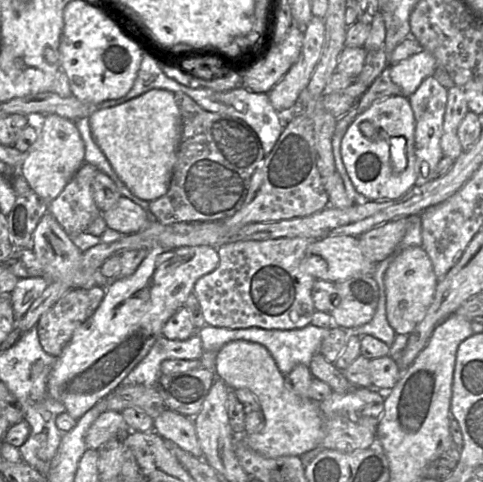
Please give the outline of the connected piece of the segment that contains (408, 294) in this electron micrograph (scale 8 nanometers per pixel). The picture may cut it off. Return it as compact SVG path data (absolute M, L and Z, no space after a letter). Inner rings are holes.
M423 247L403 250L390 264L384 275L386 316L396 334L410 335L431 305L438 278Z

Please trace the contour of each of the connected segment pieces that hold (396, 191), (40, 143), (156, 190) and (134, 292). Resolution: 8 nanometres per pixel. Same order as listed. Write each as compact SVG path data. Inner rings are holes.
M403 95L390 96L373 102L368 109L358 115L348 127L341 141L341 156L346 172L356 191L369 201L397 199L416 185L415 156L415 117L408 97ZM369 121L379 132L379 139L368 139L360 131L360 124Z
M57 114L41 117L38 137L33 146L25 153L19 173L33 190L46 203L54 200L85 163L84 143L75 121Z
M152 89L122 104L95 110L88 118L95 143L137 198L150 202L167 193L181 135L181 115L173 92Z
M194 246L194 247L178 247L178 248L163 248L156 247L149 250L147 256L141 262L136 271L125 278L116 280L111 285L106 287L104 298L96 311L83 324L81 324L73 333L71 340L64 347L61 354L57 357L55 364L49 374L47 381L47 392L49 398L60 402L65 411L74 419L79 420L87 413L97 402L106 397L109 393L115 390L123 381L123 379L143 360L148 354L155 341L162 336L162 329L168 319L181 307L184 306L188 296L193 293L196 281L212 272L219 265L219 255L216 248L210 246Z

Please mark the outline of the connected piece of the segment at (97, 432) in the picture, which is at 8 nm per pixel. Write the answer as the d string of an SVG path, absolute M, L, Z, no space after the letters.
M106 411L100 414L87 431L85 443L87 449L99 450L110 439L129 432L127 422L117 411Z

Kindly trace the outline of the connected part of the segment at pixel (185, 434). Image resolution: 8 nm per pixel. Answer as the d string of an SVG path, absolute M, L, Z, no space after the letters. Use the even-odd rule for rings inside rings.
M166 409L153 422L154 431L165 441L177 445L197 458L204 458L192 419Z

